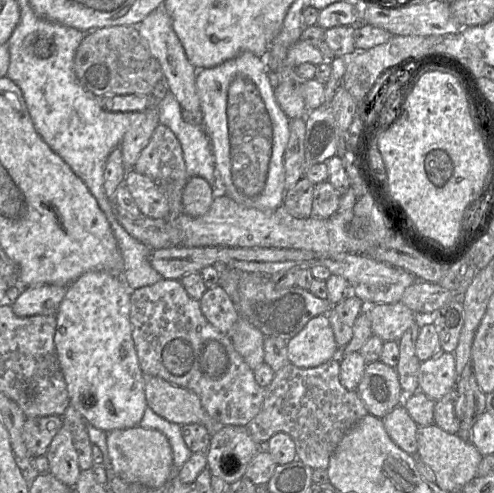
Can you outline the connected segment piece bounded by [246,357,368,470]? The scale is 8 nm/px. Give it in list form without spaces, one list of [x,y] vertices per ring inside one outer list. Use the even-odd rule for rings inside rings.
[[[335,357],[317,367],[301,368],[289,362],[275,372],[272,382],[265,388],[264,401],[259,413],[246,425],[252,438],[262,448],[278,432],[289,434],[294,440],[297,458],[315,469],[327,469],[330,458],[345,434],[368,410],[355,390],[347,390],[340,382],[340,361]]]

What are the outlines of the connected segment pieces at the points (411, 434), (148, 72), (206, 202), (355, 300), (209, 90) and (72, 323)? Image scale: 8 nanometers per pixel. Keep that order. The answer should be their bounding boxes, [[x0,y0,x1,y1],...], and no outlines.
[[382,405,418,455],[74,25,163,97],[183,177,214,217],[327,294,366,350],[196,52,290,211],[54,270,148,432]]

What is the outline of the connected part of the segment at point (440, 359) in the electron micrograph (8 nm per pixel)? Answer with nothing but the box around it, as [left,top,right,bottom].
[418,351,456,401]

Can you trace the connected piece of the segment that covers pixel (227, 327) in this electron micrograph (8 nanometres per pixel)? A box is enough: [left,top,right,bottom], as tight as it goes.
[199,284,240,336]

